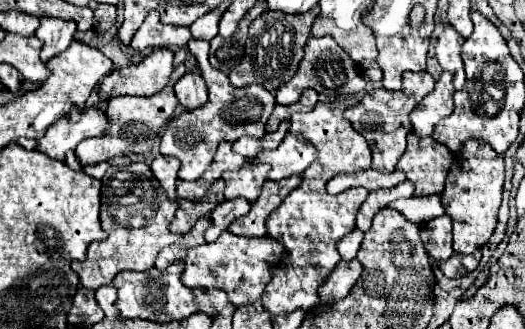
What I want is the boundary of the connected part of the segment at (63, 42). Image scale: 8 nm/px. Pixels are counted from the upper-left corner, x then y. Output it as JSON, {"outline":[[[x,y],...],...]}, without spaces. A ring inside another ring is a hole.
{"outline":[[[45,17],[35,33],[35,37],[43,41],[41,61],[47,63],[51,57],[63,53],[71,45],[75,31],[77,25],[73,25],[73,21],[49,21],[49,17]]]}

